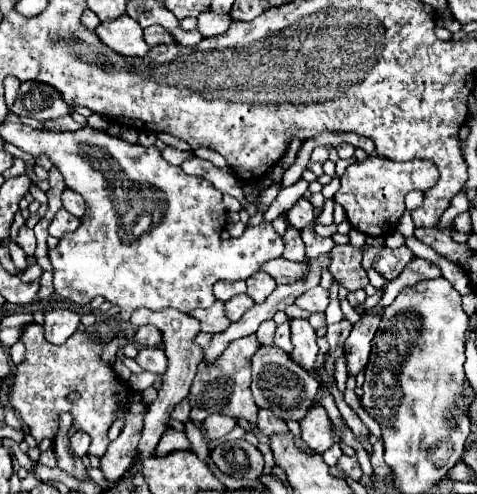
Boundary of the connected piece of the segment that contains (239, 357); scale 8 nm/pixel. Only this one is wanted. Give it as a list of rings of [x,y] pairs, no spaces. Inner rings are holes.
[[[256,334],[238,338],[238,340],[230,342],[230,346],[222,352],[222,356],[214,362],[212,368],[196,374],[192,388],[190,388],[190,402],[192,402],[190,418],[194,422],[202,422],[210,414],[224,414],[224,416],[232,416],[234,420],[244,418],[252,426],[256,426],[258,406],[254,404],[252,392],[250,392],[250,380],[252,380],[250,358],[258,350],[258,346],[260,344],[256,340]]]

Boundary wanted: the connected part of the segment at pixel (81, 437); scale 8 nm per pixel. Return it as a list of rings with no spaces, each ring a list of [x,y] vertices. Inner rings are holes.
[[[78,430],[72,438],[70,438],[70,448],[74,452],[74,456],[82,458],[88,454],[88,446],[90,446],[91,437],[84,432],[84,430]]]

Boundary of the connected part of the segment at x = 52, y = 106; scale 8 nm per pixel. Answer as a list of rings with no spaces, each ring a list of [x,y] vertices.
[[[26,80],[22,82],[20,94],[10,110],[16,116],[30,116],[36,120],[54,120],[70,114],[72,106],[64,102],[62,94],[54,90],[54,86]]]

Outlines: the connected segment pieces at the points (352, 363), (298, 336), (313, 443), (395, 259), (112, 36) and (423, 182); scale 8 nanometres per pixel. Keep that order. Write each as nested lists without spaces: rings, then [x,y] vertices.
[[[380,314],[378,316],[362,316],[354,324],[348,340],[344,342],[346,368],[348,368],[350,376],[358,376],[364,370],[364,366],[368,362],[372,338],[378,330],[378,324],[380,324]]]
[[[290,320],[290,328],[292,328],[292,344],[294,350],[290,354],[290,358],[300,364],[306,370],[312,370],[316,366],[316,358],[318,358],[318,344],[316,344],[316,332],[310,326],[308,320]]]
[[[312,408],[300,422],[304,442],[314,448],[318,454],[324,454],[332,444],[332,422],[326,416],[324,408]]]
[[[402,244],[400,248],[384,248],[378,256],[376,256],[376,260],[374,260],[374,270],[378,272],[378,274],[382,274],[386,280],[392,280],[392,278],[396,278],[404,268],[406,268],[406,264],[410,262],[414,258],[414,254],[412,254],[412,250],[406,246],[406,244]]]
[[[130,16],[116,18],[112,22],[102,22],[96,28],[96,34],[110,50],[124,58],[144,58],[144,54],[148,54],[150,50],[144,40],[142,26]]]
[[[368,156],[364,162],[354,162],[348,166],[340,182],[342,186],[334,194],[334,200],[346,210],[348,222],[362,234],[378,238],[392,234],[400,224],[404,214],[404,196],[412,190],[430,190],[438,182],[438,170],[436,164],[428,160],[394,162],[380,156]]]

